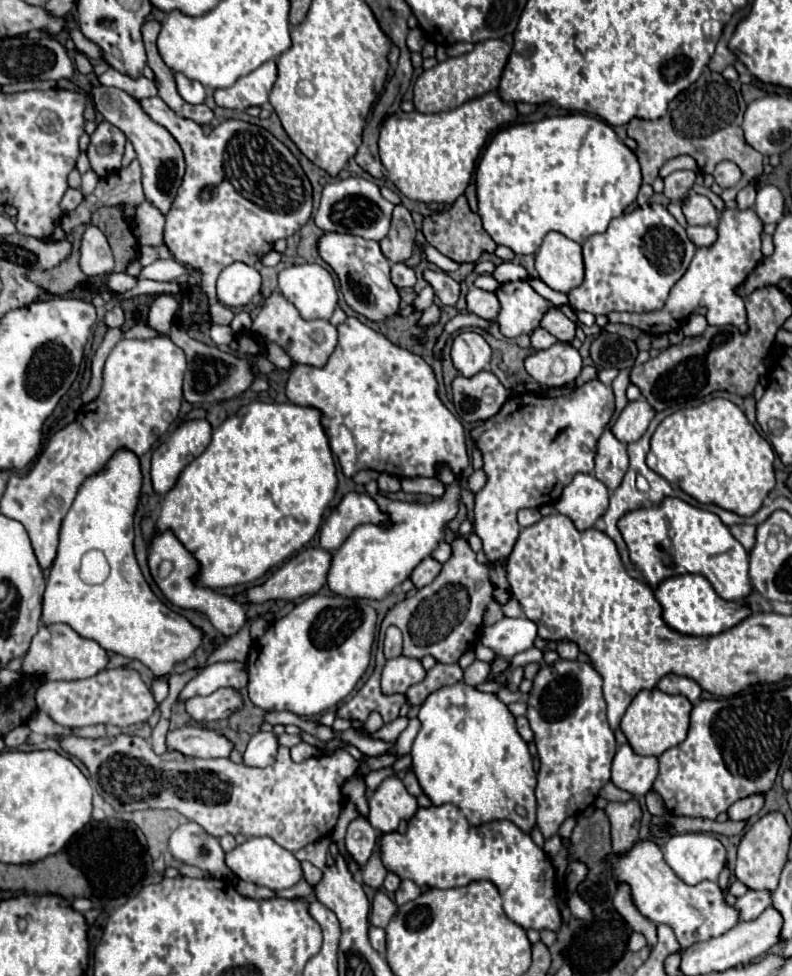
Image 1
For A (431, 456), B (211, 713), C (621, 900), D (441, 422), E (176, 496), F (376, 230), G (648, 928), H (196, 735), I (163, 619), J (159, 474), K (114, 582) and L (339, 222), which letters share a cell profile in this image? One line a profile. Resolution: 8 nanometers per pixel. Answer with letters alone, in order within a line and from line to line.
A D
B
C G
E
F L
H
I K
J

